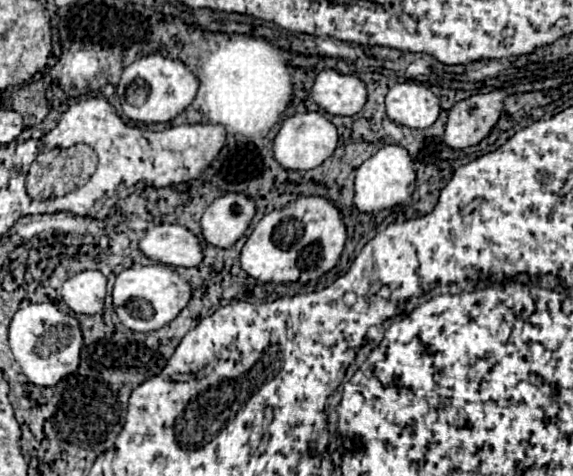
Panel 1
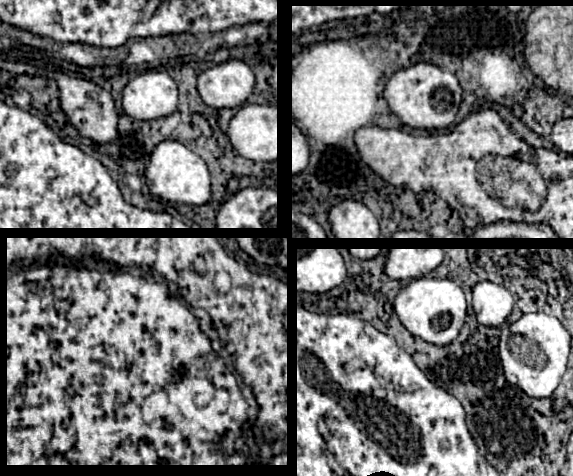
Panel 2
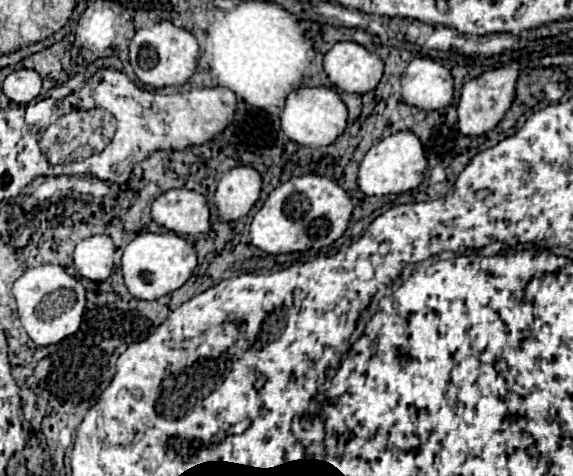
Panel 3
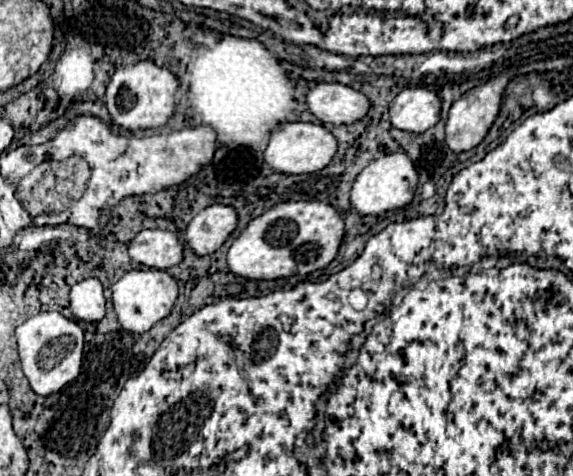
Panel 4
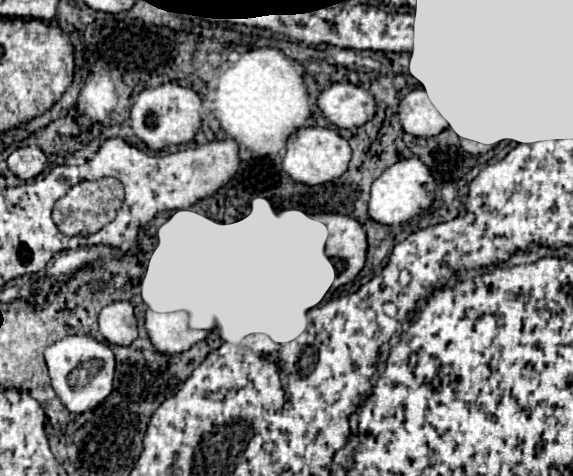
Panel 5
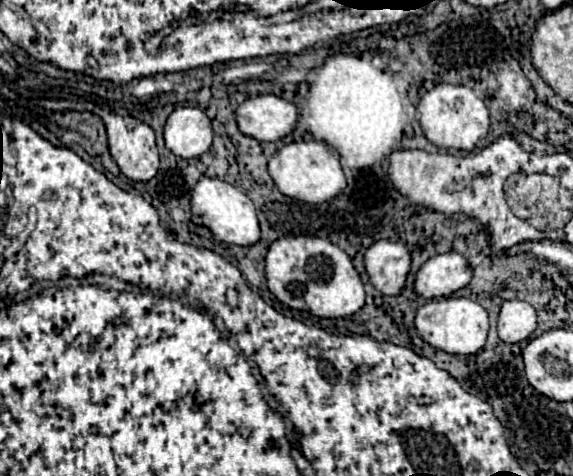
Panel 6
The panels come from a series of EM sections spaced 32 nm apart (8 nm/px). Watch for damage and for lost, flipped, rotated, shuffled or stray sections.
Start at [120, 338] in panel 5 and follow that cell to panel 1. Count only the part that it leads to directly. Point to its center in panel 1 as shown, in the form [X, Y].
[84, 292]

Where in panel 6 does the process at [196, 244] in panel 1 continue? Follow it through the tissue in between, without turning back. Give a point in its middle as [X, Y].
[441, 276]

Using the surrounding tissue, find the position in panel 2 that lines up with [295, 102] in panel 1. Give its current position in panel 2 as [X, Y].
[267, 93]

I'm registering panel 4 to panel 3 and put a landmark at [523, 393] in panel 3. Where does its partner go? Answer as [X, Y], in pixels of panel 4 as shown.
[517, 423]

